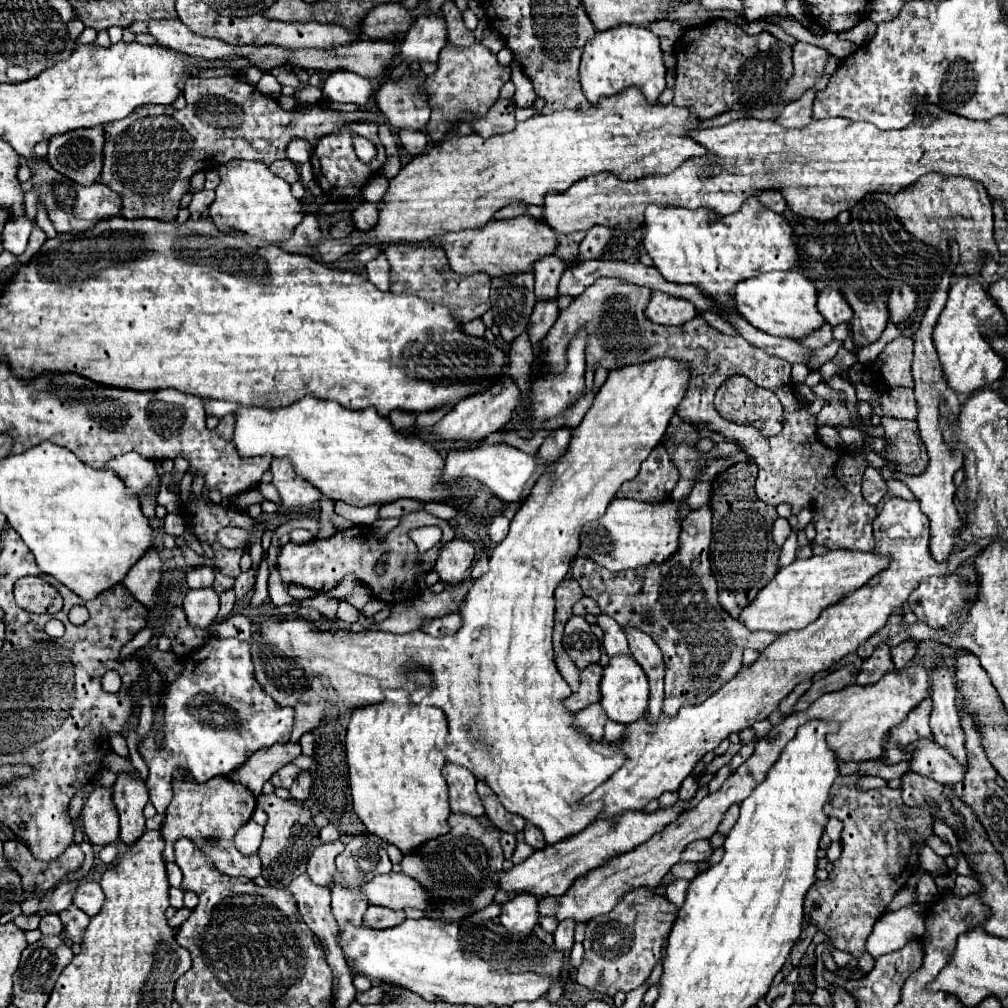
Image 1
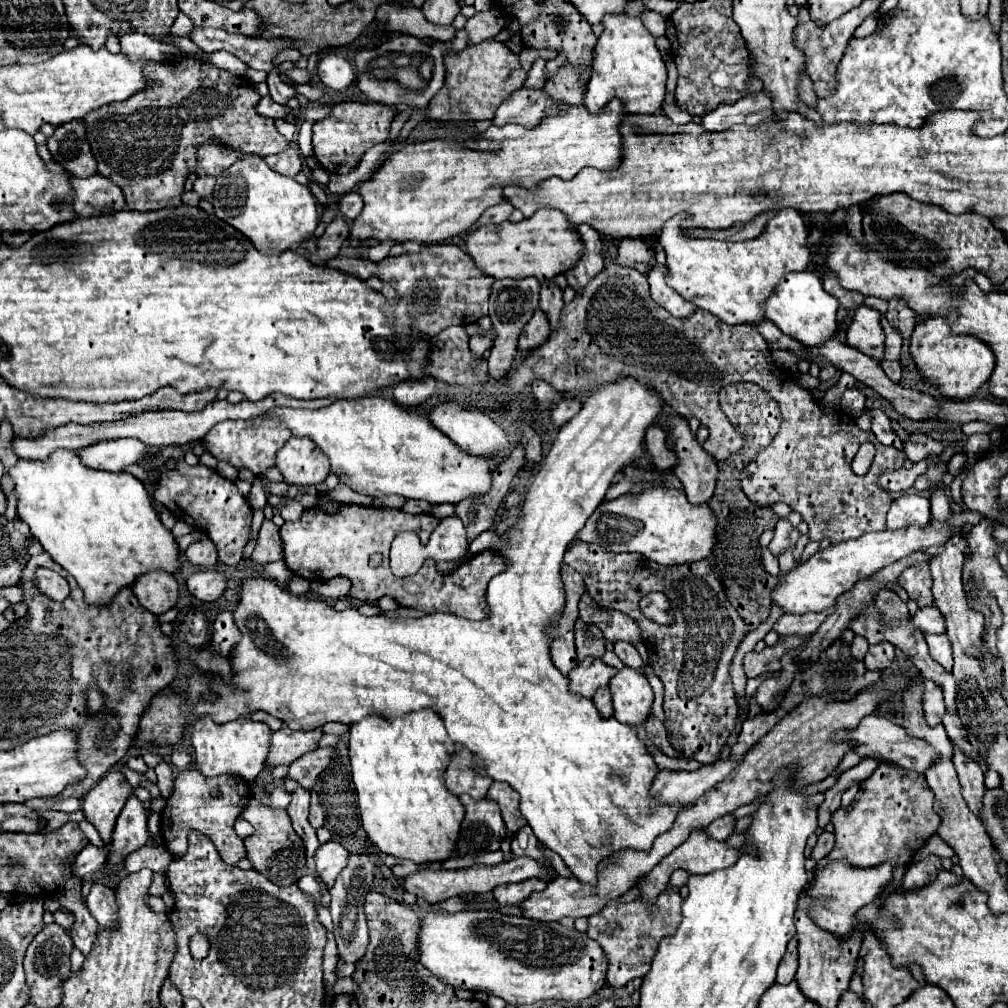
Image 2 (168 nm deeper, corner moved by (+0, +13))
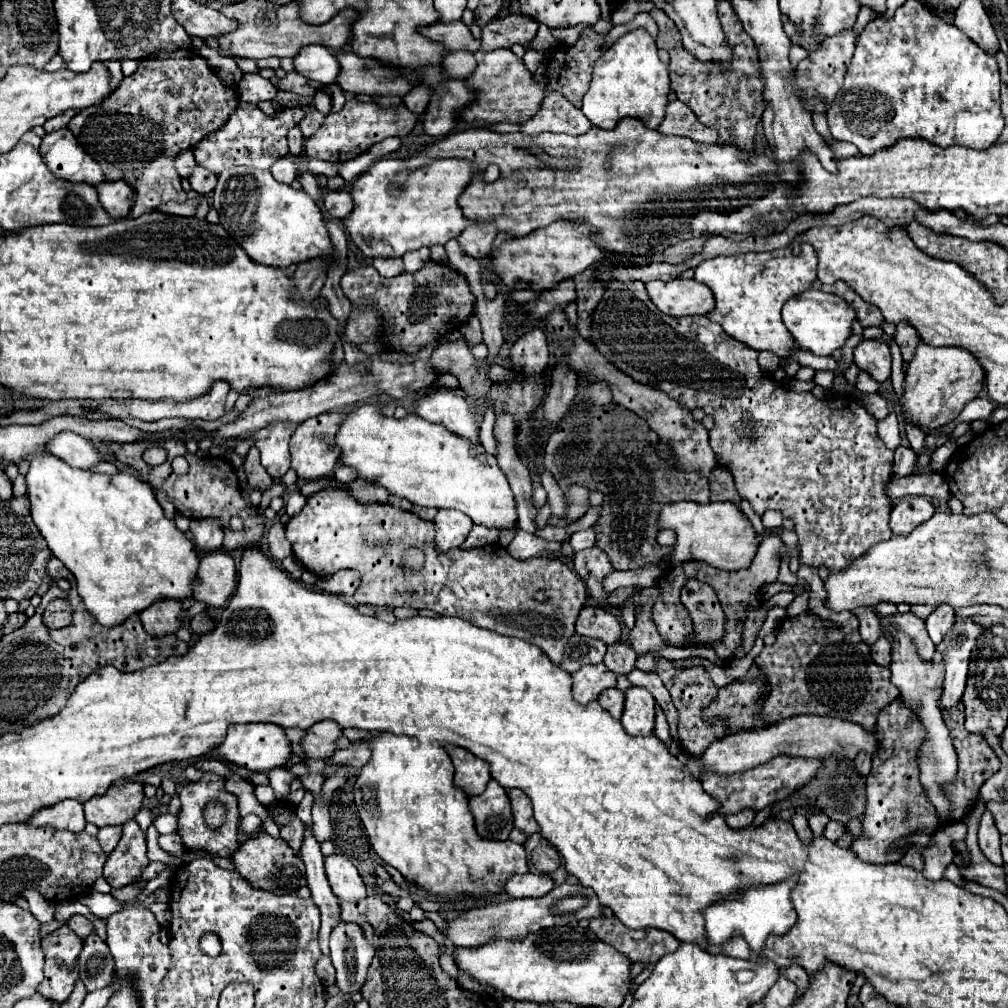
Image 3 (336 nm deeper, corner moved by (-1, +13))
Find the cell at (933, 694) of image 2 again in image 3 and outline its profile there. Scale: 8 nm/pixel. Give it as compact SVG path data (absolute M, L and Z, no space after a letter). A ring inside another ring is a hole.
M958 616L952 630L936 646L934 662L944 664L944 668L946 668L940 708L952 708L960 702L962 692L966 688L970 656L976 646L976 640L982 632L984 632L984 628L980 624L976 624L972 618Z

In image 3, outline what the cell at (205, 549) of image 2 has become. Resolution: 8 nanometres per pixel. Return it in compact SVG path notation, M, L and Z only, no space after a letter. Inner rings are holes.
M202 518L190 522L190 532L194 534L194 544L200 552L214 552L216 548L222 548L224 530L220 520L216 518Z

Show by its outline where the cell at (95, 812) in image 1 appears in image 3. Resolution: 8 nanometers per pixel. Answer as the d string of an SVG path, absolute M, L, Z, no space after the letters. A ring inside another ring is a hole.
M128 780L122 786L114 786L112 790L108 790L104 796L94 796L92 800L84 802L86 820L96 824L98 828L124 824L140 812L142 800L142 784Z

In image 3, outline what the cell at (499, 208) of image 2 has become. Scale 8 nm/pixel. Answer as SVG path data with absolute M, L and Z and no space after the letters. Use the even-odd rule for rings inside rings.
M476 222L466 228L456 240L460 244L462 254L482 260L490 256L490 246L496 238L496 226L492 222Z

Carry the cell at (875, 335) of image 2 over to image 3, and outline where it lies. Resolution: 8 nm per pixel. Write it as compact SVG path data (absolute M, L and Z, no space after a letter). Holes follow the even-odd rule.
M864 340L854 350L854 364L870 374L876 382L884 382L890 378L890 348L886 342Z

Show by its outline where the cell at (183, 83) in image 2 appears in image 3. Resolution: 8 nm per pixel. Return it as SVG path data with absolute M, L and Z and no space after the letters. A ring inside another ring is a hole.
M180 49L176 52L152 54L138 64L138 70L132 76L126 76L112 96L104 98L100 104L80 110L68 124L76 140L84 150L102 166L106 180L124 180L136 190L136 204L130 212L132 218L138 218L146 212L152 212L158 204L174 200L184 202L186 192L182 190L180 176L174 168L174 158L186 148L198 144L206 134L222 128L230 114L238 106L238 94L232 88L226 88L216 72L206 64L202 56Z

